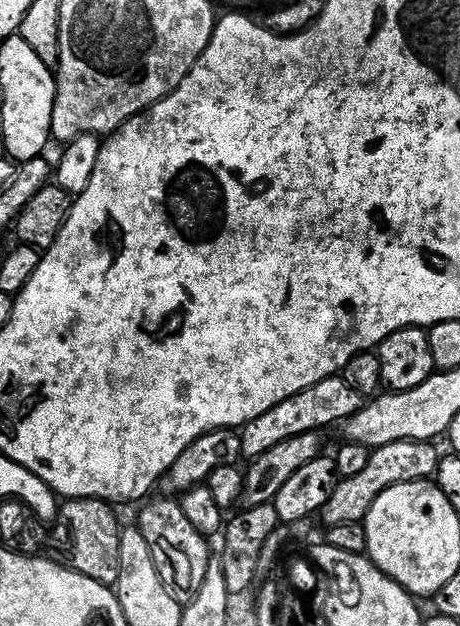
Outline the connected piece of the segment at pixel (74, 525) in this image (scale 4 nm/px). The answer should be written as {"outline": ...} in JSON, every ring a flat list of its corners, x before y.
{"outline":[[67,499,59,506,58,522,52,532,54,547,69,567,109,588,122,575,122,531,114,511,104,499]]}

